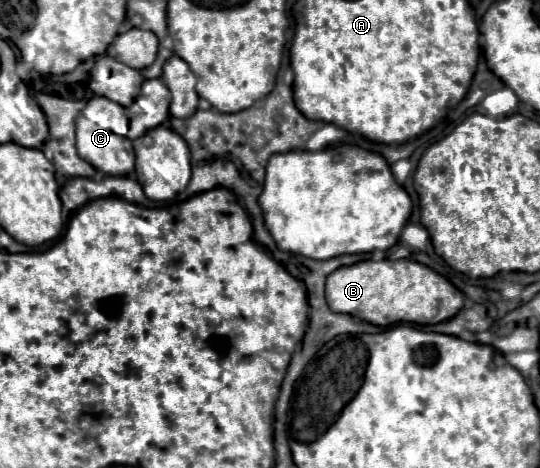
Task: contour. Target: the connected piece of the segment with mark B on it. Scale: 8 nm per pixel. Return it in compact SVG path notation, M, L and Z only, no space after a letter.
M362 260L338 268L326 278L326 302L332 312L358 316L376 326L396 322L438 324L452 318L464 306L464 294L444 276L416 260Z

